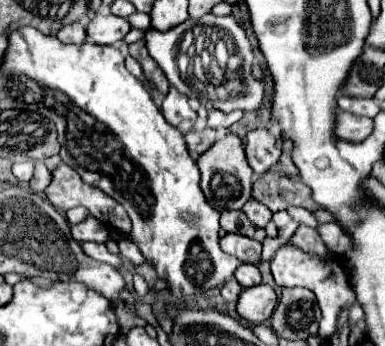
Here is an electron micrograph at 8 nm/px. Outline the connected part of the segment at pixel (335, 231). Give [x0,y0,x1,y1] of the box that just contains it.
[317,223,351,255]

